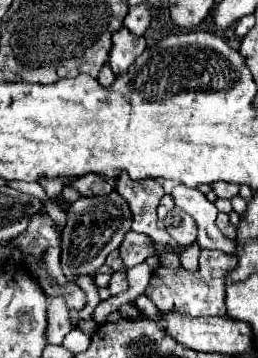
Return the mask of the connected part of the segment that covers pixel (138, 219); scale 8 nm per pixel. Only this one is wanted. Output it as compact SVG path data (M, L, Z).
M120 174L116 180L116 192L126 198L132 210L132 230L148 234L154 238L158 244L166 244L172 250L178 250L178 242L164 230L156 226L156 208L160 198L164 196L164 188L158 180L154 178L144 178L144 180L132 180L128 174Z

